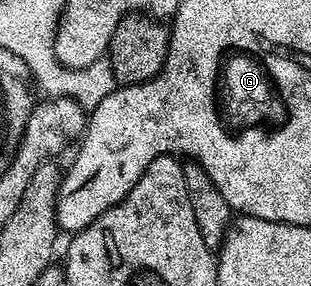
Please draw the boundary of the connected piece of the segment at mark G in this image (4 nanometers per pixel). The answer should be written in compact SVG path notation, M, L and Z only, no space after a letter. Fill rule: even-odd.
M229 42L229 46L217 50L217 66L213 69L213 118L217 118L217 126L221 126L221 134L225 134L229 142L241 142L241 138L249 138L249 134L277 138L281 130L288 128L290 116L287 92L281 90L279 75L273 74L273 66L265 62L265 54L257 54L257 50L249 50L249 46L237 46L237 42Z

